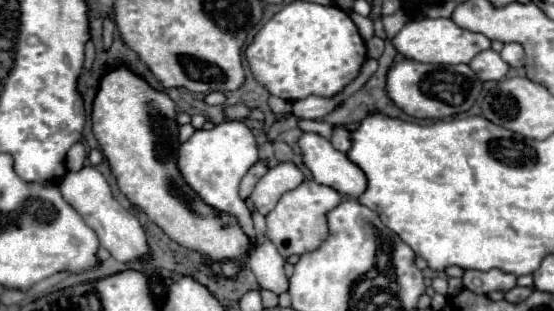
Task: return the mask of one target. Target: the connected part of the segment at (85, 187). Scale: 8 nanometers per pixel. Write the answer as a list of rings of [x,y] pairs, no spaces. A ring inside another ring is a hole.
[[[83,166],[83,170],[79,170],[79,172],[67,172],[57,186],[59,186],[65,202],[69,206],[73,206],[83,216],[85,224],[95,230],[99,244],[103,248],[107,248],[115,260],[129,264],[129,262],[137,262],[139,258],[143,258],[145,254],[151,252],[151,248],[147,244],[145,230],[139,224],[139,220],[133,214],[129,214],[113,198],[107,180],[93,166]]]

